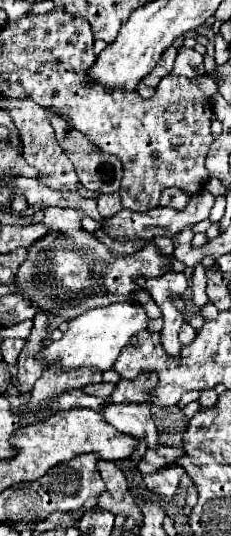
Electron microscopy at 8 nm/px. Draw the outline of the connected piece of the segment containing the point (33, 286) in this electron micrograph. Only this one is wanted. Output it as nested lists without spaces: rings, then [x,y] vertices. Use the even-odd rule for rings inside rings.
[[[49,207],[43,219],[43,223],[49,227],[49,235],[27,249],[27,259],[17,271],[17,293],[31,295],[31,299],[39,303],[39,311],[49,311],[51,317],[65,321],[87,311],[71,309],[87,297],[99,299],[97,307],[107,307],[115,301],[131,301],[133,291],[139,289],[133,283],[133,277],[159,277],[161,267],[167,263],[167,259],[173,259],[157,255],[155,245],[145,245],[145,249],[135,255],[115,259],[103,243],[81,229],[83,215],[85,213],[81,209]]]

